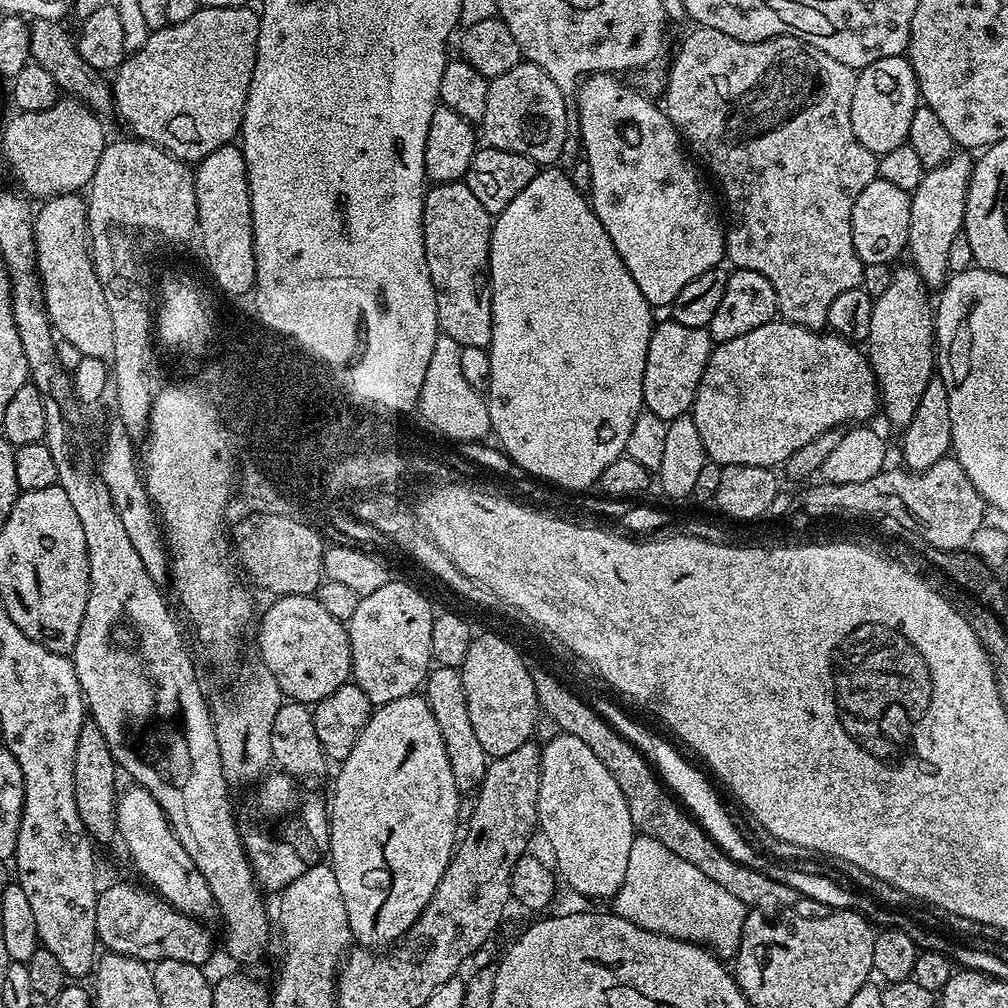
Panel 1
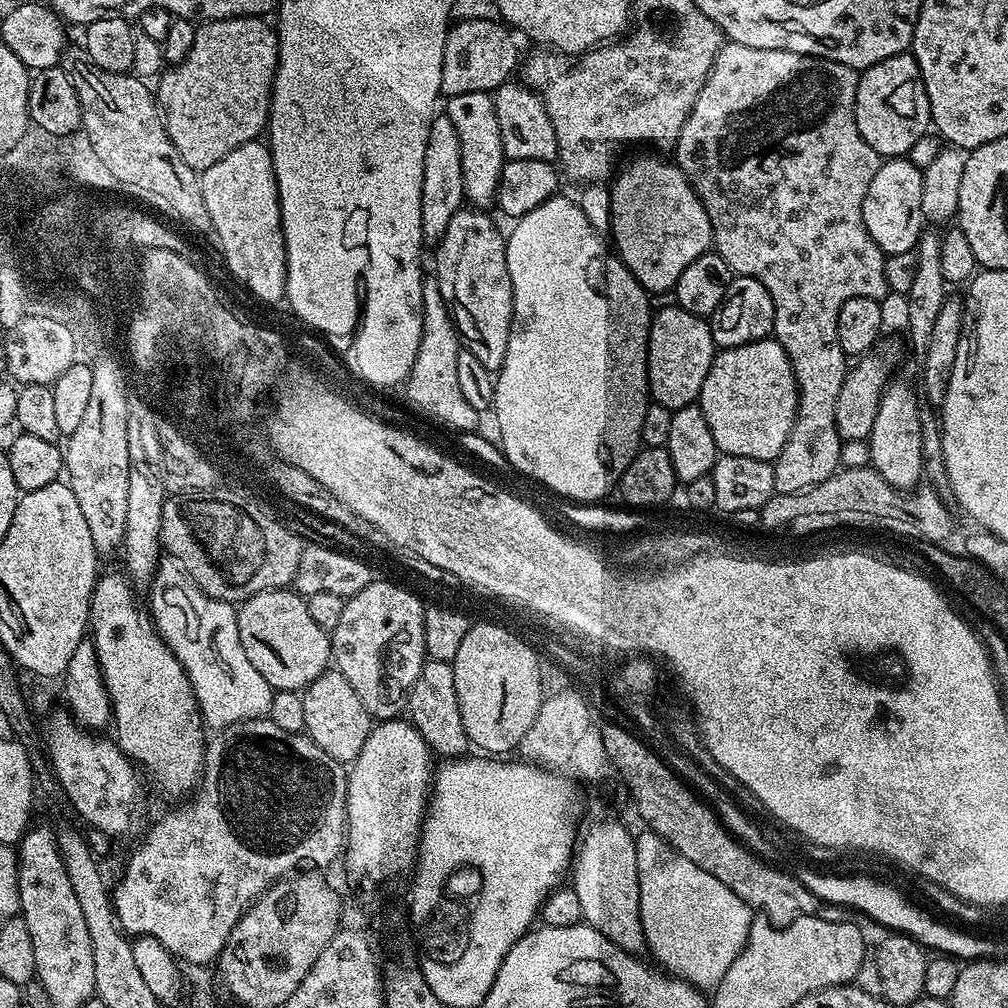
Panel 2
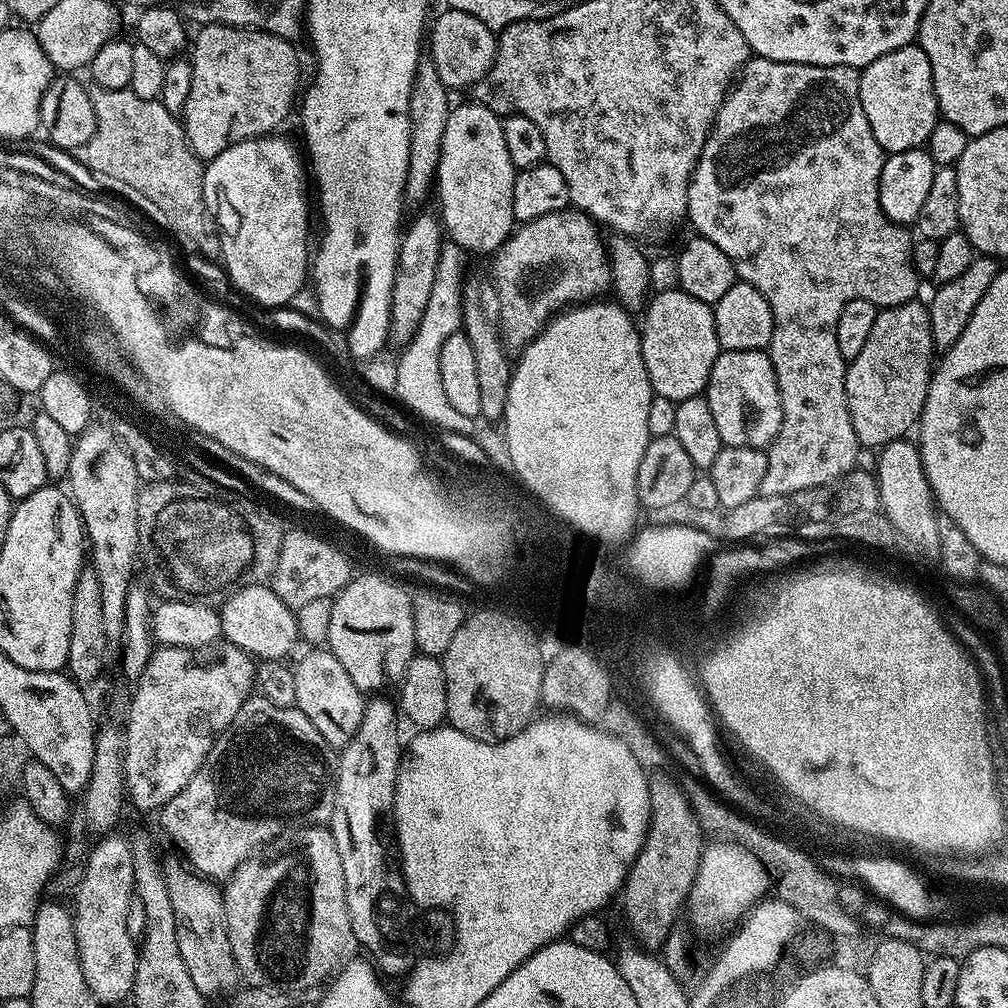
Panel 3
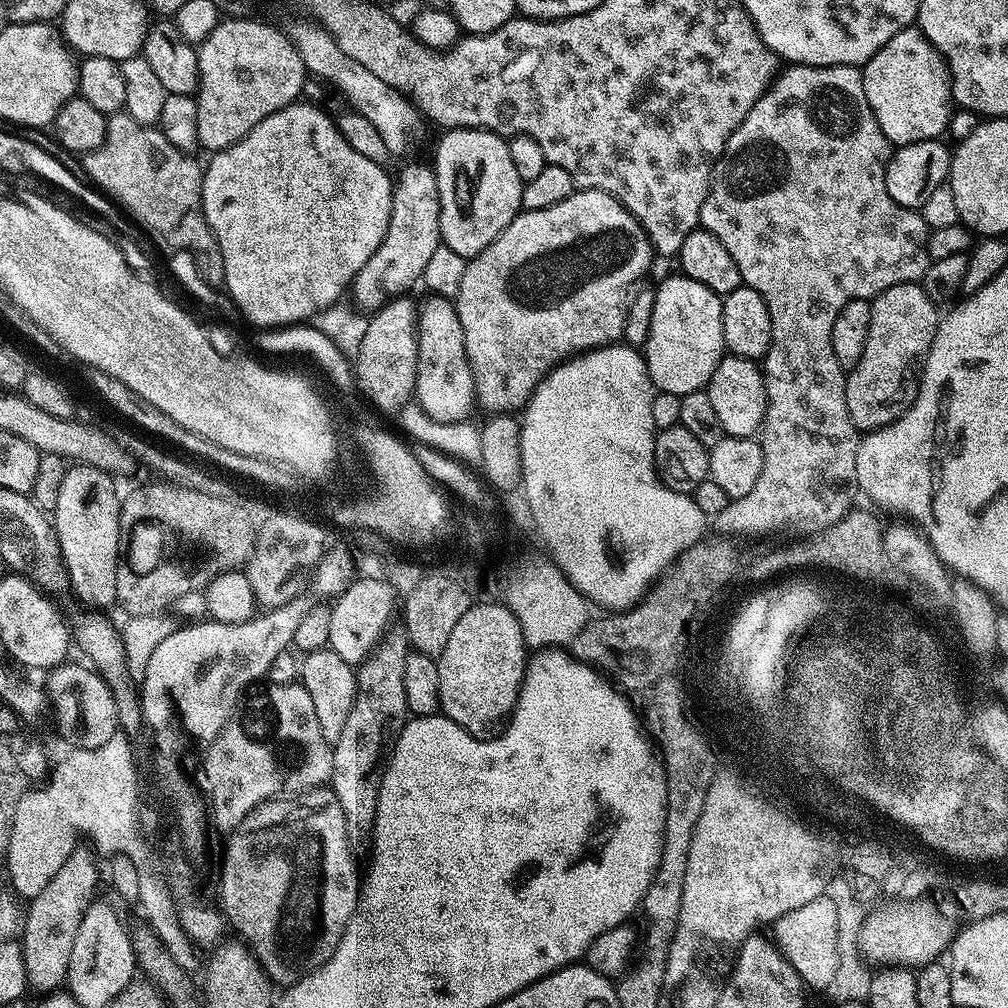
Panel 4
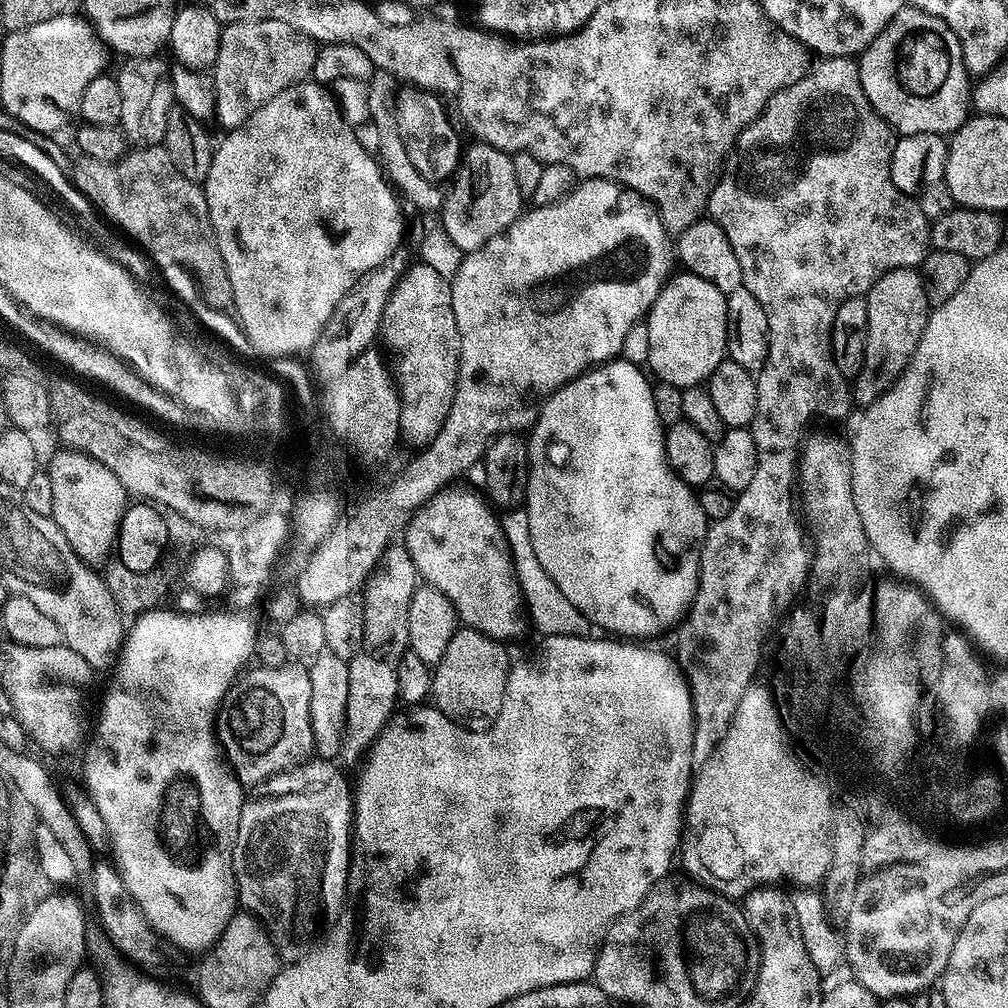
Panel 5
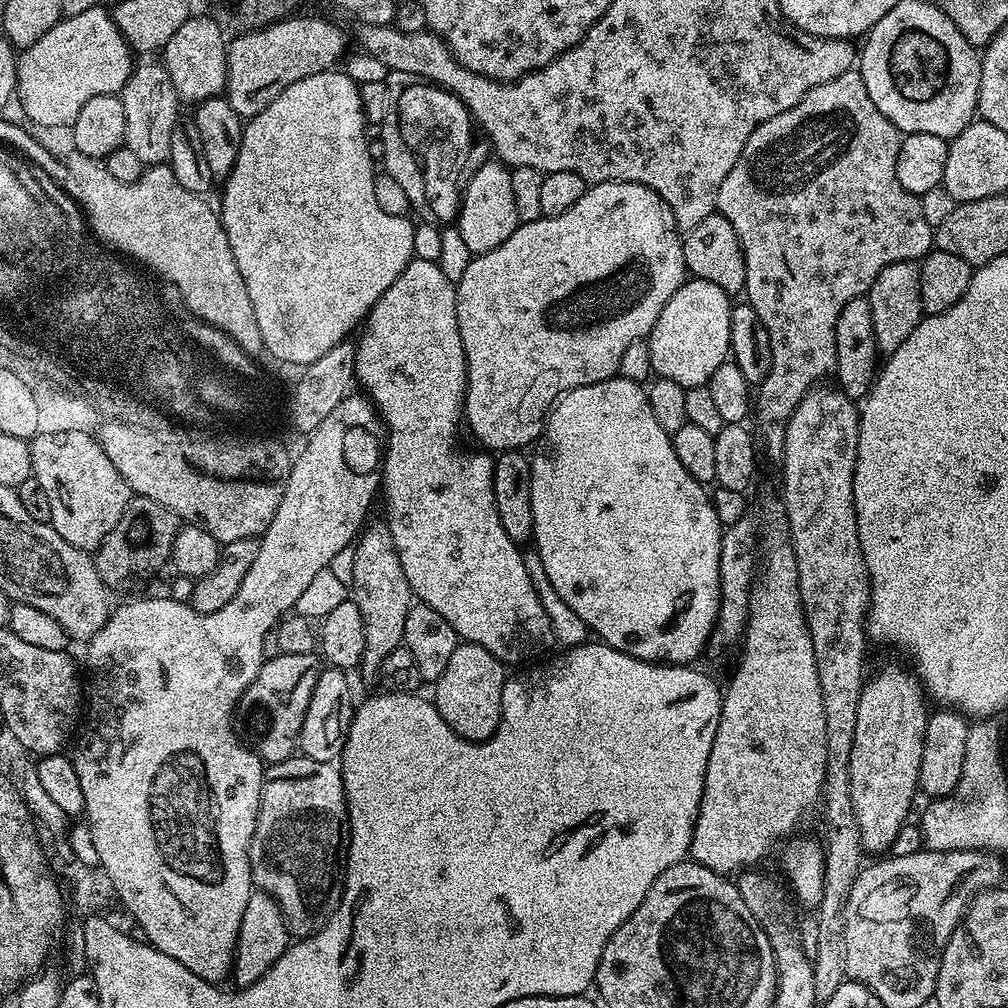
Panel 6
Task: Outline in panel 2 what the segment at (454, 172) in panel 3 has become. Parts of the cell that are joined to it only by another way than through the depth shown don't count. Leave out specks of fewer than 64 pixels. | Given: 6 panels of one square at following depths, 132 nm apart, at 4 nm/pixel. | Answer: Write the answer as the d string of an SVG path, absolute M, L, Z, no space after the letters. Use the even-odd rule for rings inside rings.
M471 92L447 97L446 115L458 130L458 146L462 146L464 199L477 209L487 209L496 199L496 187L506 159L502 150L502 134L498 134L498 114L494 114L492 96L486 92Z

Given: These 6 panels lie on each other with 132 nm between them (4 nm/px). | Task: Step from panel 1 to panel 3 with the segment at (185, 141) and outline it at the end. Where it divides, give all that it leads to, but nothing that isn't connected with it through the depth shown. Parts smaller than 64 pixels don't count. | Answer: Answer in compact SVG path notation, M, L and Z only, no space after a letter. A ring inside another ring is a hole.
M205 24L197 32L200 33L197 36L195 33L194 43L190 48L194 82L190 82L190 98L186 98L182 123L193 154L200 157L201 161L207 162L238 142L267 136L279 129L276 127L287 118L288 111L291 108L293 111L294 101L301 87L300 60L296 57L297 45L293 41L283 40L269 32L259 32L257 28Z

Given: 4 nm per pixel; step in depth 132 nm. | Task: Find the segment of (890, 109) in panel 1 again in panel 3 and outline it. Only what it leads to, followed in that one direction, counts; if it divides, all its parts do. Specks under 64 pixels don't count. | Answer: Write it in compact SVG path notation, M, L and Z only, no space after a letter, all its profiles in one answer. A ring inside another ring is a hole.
M913 42L902 46L867 64L860 72L860 97L862 110L866 110L866 122L870 122L870 130L874 138L878 138L878 146L882 146L885 153L891 154L927 145L930 130L934 130L938 119L938 109L930 70L930 58L926 58L919 43Z

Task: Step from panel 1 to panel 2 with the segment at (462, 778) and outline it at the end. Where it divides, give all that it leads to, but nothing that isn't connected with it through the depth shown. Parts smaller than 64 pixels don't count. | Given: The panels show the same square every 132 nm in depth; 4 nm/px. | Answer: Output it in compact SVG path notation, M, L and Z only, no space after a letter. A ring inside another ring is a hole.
M425 659L418 674L418 682L414 682L414 690L408 699L406 712L411 724L418 730L418 734L422 734L422 738L437 757L460 758L467 753L464 751L470 748L470 741L466 734L466 726L462 726L462 714L458 714L454 670L449 661Z

